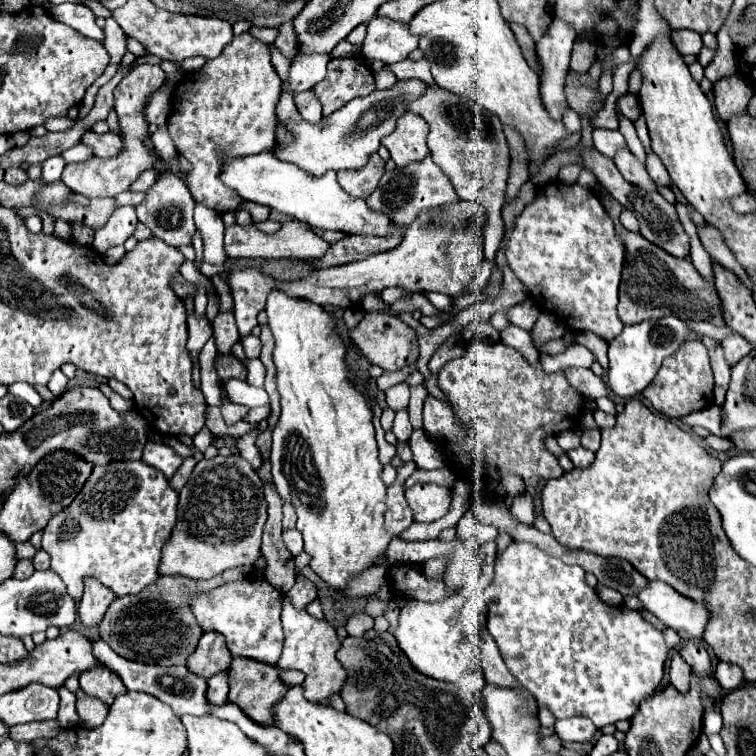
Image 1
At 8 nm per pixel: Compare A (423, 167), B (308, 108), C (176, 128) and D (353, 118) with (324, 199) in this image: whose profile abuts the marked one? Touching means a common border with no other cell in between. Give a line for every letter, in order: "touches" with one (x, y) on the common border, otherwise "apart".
A: touches (378, 211)
B: apart
C: touches (236, 157)
D: touches (300, 167)

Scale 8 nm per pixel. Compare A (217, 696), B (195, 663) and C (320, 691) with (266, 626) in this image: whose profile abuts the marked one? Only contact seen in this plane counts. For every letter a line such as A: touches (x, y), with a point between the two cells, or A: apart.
A: apart
B: touches (223, 638)
C: touches (282, 629)

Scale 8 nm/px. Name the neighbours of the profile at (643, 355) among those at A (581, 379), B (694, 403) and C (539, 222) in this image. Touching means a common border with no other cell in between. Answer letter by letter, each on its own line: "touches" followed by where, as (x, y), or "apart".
A: touches (606, 386)
B: touches (662, 362)
C: touches (617, 335)

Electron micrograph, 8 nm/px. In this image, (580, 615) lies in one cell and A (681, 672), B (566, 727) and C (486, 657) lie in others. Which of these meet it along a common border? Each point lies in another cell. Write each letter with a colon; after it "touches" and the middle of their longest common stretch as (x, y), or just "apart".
A: touches (666, 664)
B: touches (591, 722)
C: touches (508, 668)

